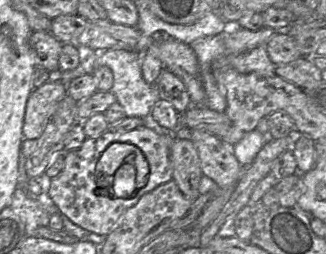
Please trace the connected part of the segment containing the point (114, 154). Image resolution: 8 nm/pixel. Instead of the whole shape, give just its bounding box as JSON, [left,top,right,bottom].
[97,143,149,190]

